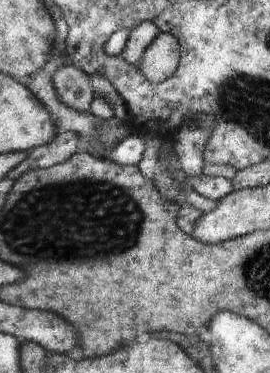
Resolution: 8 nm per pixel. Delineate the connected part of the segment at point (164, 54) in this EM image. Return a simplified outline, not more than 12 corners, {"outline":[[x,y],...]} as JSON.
{"outline":[[160,31],[145,49],[139,70],[151,82],[176,73],[178,40]]}

